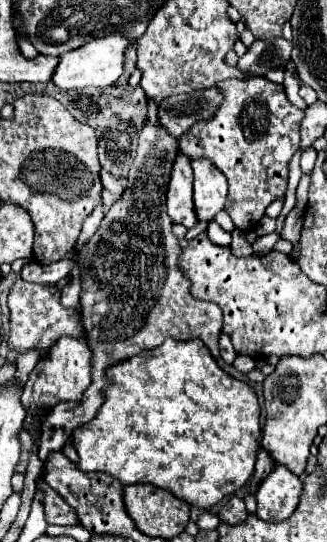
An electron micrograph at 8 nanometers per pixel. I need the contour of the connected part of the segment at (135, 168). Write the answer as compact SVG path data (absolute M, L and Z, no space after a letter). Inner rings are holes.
M145 119L143 129L139 133L139 145L137 145L137 157L129 169L127 177L127 187L117 203L105 213L97 233L81 247L79 253L79 265L81 265L81 295L79 295L79 311L81 319L87 331L87 341L91 343L93 359L91 359L91 385L83 393L81 403L59 403L51 409L43 423L43 435L39 443L39 459L45 461L51 451L59 451L67 437L81 425L89 423L99 407L105 401L105 387L111 385L111 381L105 377L105 369L111 365L117 365L129 357L139 355L145 349L155 349L161 345L163 339L195 339L199 337L205 347L211 351L213 357L219 357L219 335L221 335L221 309L215 303L195 299L191 295L191 281L181 273L179 269L179 239L173 235L173 223L167 215L167 205L165 205L165 193L167 185L171 179L171 169L175 163L177 155L177 139L169 135L169 131L157 121L151 123Z

